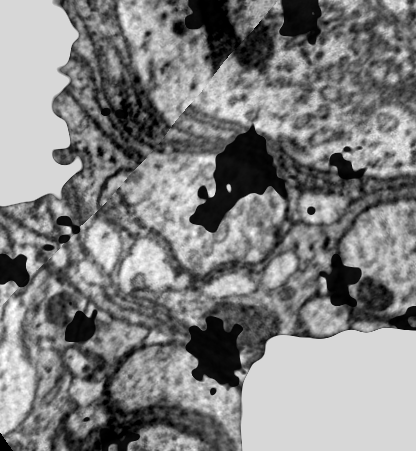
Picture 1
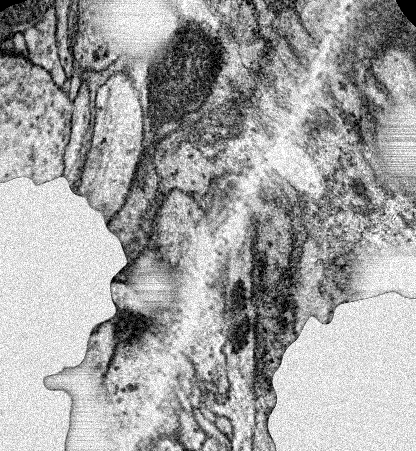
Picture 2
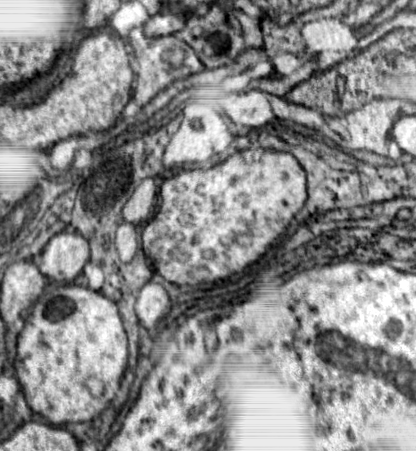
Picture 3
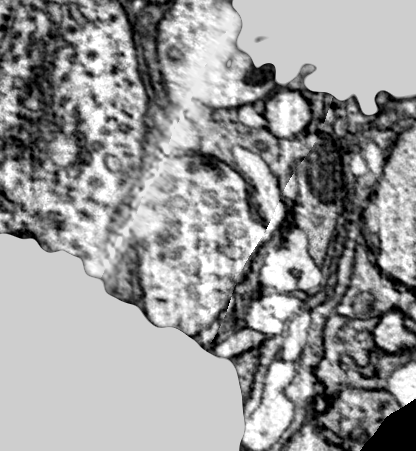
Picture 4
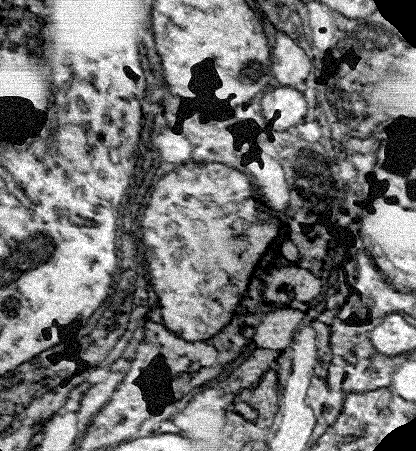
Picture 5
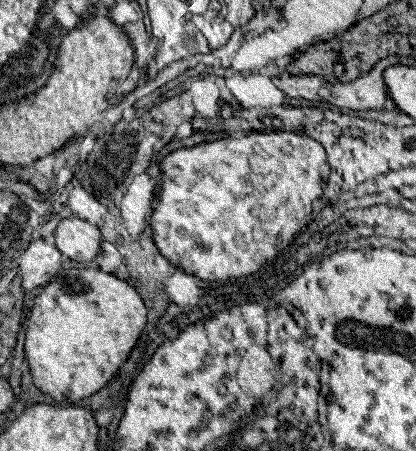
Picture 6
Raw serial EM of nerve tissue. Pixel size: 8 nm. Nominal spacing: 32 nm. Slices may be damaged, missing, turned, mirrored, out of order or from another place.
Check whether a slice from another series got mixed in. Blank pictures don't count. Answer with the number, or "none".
2

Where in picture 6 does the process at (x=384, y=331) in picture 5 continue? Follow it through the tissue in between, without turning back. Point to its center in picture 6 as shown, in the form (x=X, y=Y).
(x=171, y=15)

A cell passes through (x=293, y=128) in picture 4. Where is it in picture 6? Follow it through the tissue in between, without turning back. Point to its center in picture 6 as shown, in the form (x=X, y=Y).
(x=76, y=238)

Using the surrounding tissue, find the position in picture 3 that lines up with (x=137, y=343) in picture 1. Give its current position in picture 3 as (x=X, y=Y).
(x=137, y=89)

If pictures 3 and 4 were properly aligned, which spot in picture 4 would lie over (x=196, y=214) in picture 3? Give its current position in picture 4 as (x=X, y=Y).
(x=216, y=230)

